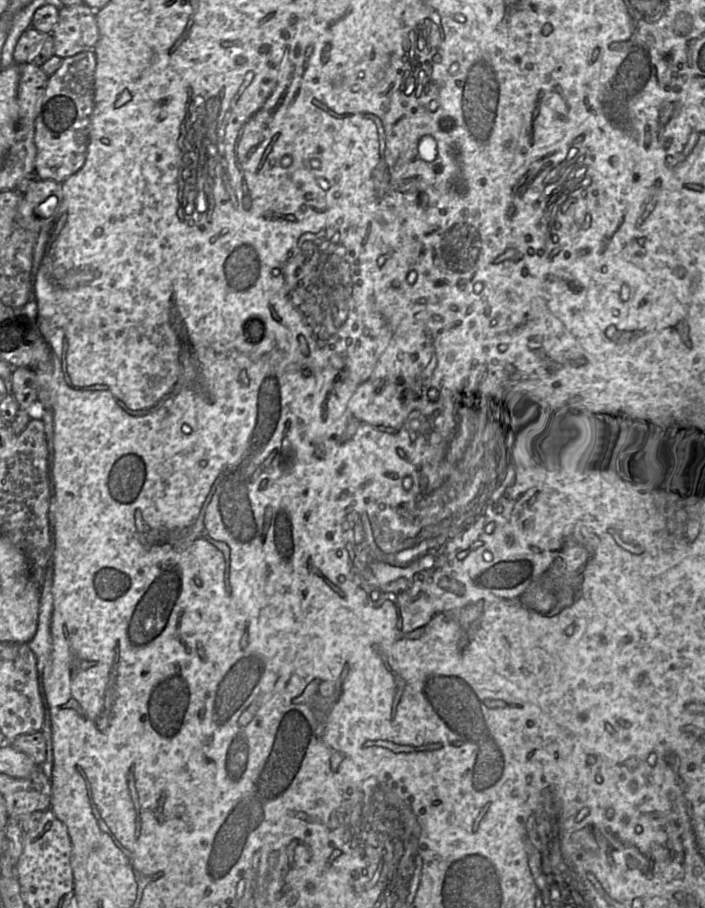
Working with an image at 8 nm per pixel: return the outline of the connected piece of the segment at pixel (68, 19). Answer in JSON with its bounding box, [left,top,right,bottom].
[51,4,99,59]

